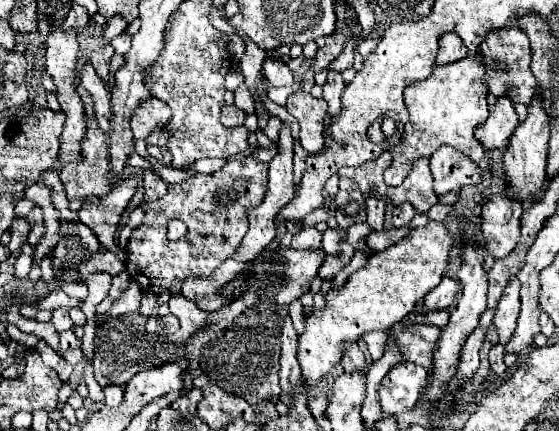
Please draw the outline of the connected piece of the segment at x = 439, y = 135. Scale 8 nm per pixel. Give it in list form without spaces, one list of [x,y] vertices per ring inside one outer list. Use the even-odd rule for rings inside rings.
[[[476,50],[474,54],[456,60],[454,64],[434,66],[434,72],[430,78],[422,82],[410,84],[406,88],[404,98],[410,112],[410,120],[404,126],[402,138],[396,146],[390,148],[392,152],[392,164],[384,172],[384,182],[388,186],[398,186],[408,176],[412,162],[420,156],[430,156],[434,150],[438,150],[442,144],[450,144],[474,162],[480,162],[484,156],[482,144],[478,144],[474,130],[486,120],[488,114],[488,102],[486,102],[486,64],[482,58],[482,52]]]

